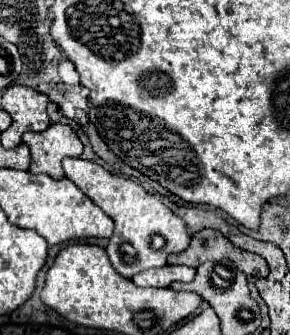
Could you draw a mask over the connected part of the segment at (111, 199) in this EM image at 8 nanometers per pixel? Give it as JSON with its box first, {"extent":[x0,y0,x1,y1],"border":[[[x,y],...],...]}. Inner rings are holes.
{"extent":[63,158,191,278],"border":[[[65,158],[63,170],[65,170],[65,176],[73,184],[77,184],[81,192],[89,196],[89,200],[97,204],[115,222],[113,236],[109,238],[109,244],[105,250],[113,268],[121,276],[131,278],[143,270],[165,266],[169,254],[183,252],[189,246],[191,236],[185,230],[185,222],[179,216],[175,216],[161,200],[147,194],[137,182],[125,176],[115,176],[107,172],[103,166],[83,158]],[[155,236],[161,236],[165,240],[165,246],[161,250],[155,250],[151,246]]]}

